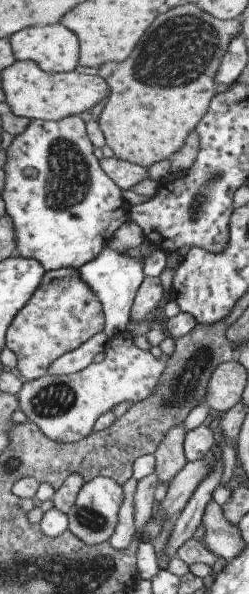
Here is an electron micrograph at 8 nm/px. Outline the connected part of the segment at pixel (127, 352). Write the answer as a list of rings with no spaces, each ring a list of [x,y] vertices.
[[[116,333],[105,341],[104,358],[97,363],[90,363],[74,374],[50,375],[44,374],[37,379],[22,380],[20,390],[16,394],[17,408],[24,414],[27,421],[34,423],[42,434],[57,443],[73,443],[86,437],[92,430],[95,420],[107,410],[112,410],[119,402],[138,402],[149,397],[157,385],[159,374],[167,365],[169,356],[164,354],[159,358],[150,355],[148,351],[138,349],[127,333]]]

